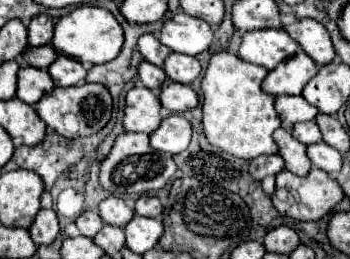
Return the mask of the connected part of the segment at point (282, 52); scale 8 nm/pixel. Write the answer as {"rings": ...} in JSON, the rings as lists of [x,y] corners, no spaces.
{"rings":[[[257,30],[243,36],[239,56],[251,64],[273,70],[279,62],[291,58],[299,46],[285,30]]]}

